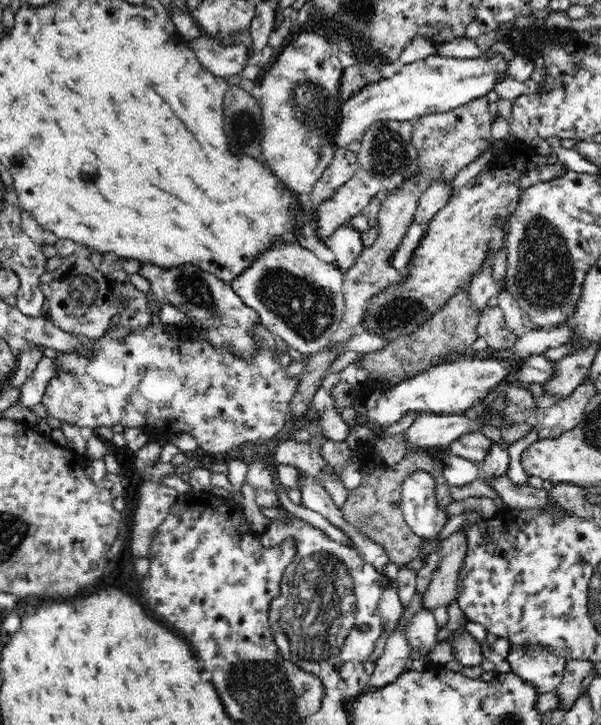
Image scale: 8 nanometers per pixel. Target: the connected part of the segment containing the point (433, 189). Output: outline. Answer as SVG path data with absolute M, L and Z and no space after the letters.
M438 178L437 181L430 182L430 186L419 196L420 206L416 214L416 222L427 225L438 210L446 207L452 195L452 185L450 181Z

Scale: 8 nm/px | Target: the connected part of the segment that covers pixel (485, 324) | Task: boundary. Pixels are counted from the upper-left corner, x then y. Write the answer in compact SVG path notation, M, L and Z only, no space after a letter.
M498 305L481 312L477 333L486 340L487 346L494 350L511 350L517 341L517 337L507 329L503 309Z

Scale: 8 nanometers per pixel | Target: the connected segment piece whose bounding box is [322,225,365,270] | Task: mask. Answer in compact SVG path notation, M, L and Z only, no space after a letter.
M348 225L339 226L322 246L330 249L335 256L336 267L348 270L361 255L365 246L360 239L360 231Z

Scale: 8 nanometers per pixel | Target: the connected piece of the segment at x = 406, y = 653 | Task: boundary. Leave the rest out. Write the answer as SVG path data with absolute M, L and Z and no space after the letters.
M416 593L410 604L404 608L400 616L399 626L391 632L384 648L384 654L375 661L375 669L370 677L369 688L382 689L390 682L396 682L396 678L404 672L410 662L411 647L406 641L406 623L409 618L416 614L416 611L422 607L422 594Z

